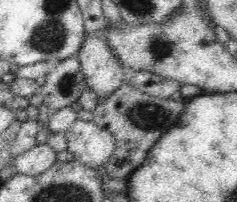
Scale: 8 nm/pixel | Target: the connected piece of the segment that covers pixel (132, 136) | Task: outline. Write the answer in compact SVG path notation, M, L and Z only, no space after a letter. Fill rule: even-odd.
M128 71L121 86L94 108L92 121L115 137L117 149L109 158L107 175L111 178L129 176L145 160L153 144L177 124L179 116L185 112L189 97L177 101L170 98L181 87L181 81L165 79L152 72Z

